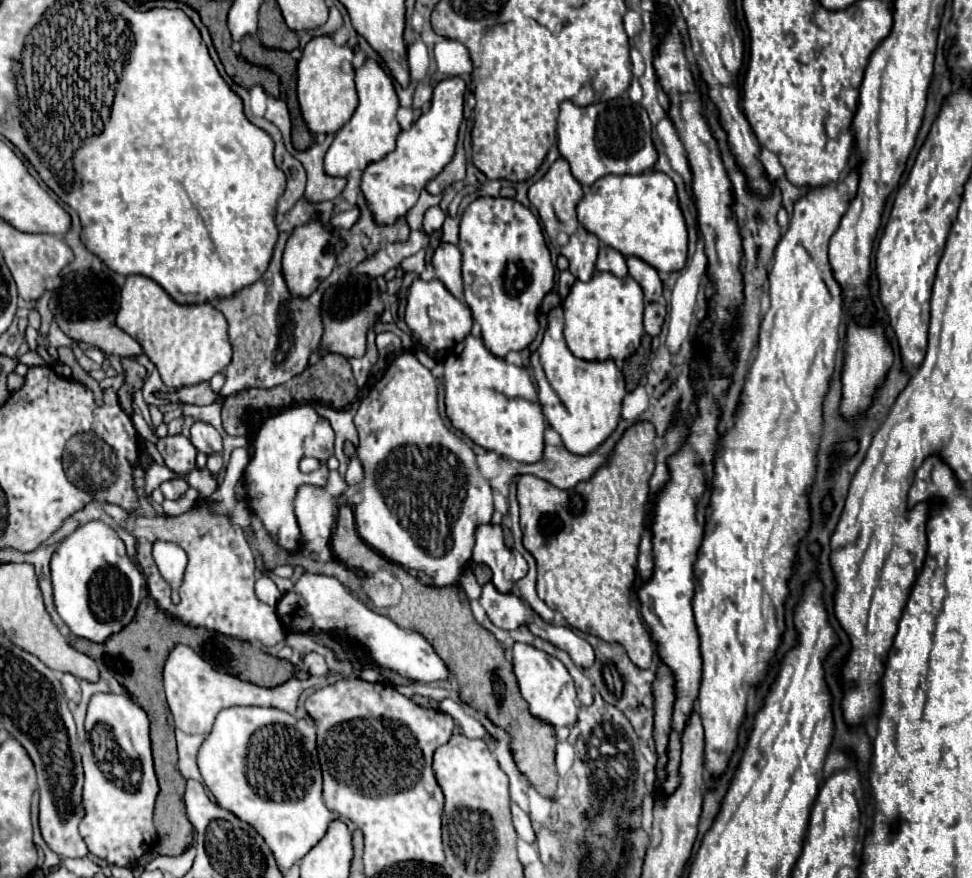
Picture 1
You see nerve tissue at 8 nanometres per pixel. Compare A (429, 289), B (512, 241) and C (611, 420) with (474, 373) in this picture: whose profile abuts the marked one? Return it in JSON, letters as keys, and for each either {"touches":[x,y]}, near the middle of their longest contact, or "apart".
{"A":{"touches":[459,341]},"B":{"touches":[488,348]},"C":{"touches":[541,407]}}

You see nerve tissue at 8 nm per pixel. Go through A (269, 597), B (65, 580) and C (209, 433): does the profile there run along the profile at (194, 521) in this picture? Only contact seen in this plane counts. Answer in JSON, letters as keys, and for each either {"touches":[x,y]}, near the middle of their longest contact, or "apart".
{"A":{"touches":[257,596]},"B":{"touches":[143,576]},"C":"apart"}

